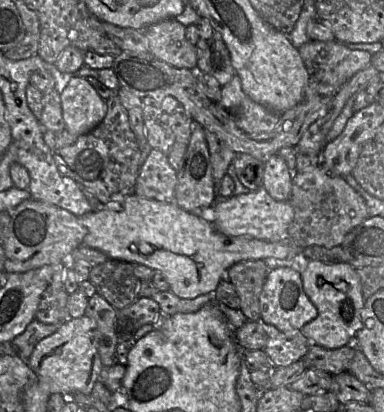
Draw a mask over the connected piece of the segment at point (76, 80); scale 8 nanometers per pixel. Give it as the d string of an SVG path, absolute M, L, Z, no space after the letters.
M81 76L67 77L60 97L66 129L76 137L92 131L106 115L106 101Z

